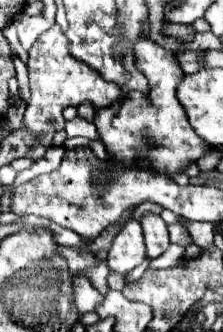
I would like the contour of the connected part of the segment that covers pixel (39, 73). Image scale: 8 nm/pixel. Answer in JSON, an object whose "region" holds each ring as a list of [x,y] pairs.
{"region":[[[58,25],[48,29],[39,36],[40,43],[32,45],[30,59],[28,59],[28,71],[30,71],[30,99],[26,113],[28,119],[44,119],[48,127],[48,143],[52,143],[52,137],[56,131],[64,129],[64,117],[62,111],[68,105],[80,105],[82,101],[90,101],[96,109],[110,107],[112,103],[126,97],[126,91],[116,85],[108,83],[100,77],[98,71],[88,67],[86,63],[74,59],[68,55],[68,39],[60,31]]]}

